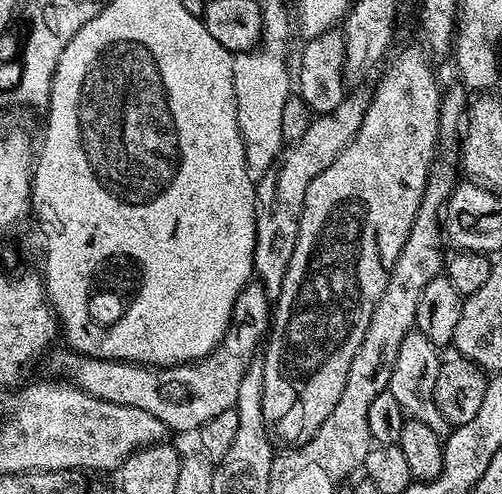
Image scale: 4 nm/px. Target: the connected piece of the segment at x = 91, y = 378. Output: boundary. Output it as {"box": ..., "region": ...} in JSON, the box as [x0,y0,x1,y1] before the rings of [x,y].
{"box":[47,281,274,431],"region":[[[249,281],[244,291],[234,302],[232,322],[226,328],[222,340],[204,358],[196,362],[183,362],[177,366],[142,366],[139,362],[120,362],[116,358],[88,358],[77,354],[71,348],[53,349],[47,355],[49,375],[63,380],[110,404],[122,404],[130,408],[142,408],[150,412],[169,431],[199,431],[214,416],[235,407],[238,400],[238,388],[246,368],[257,361],[262,347],[270,334],[270,323],[274,315],[274,306],[270,295],[259,281]]]}

